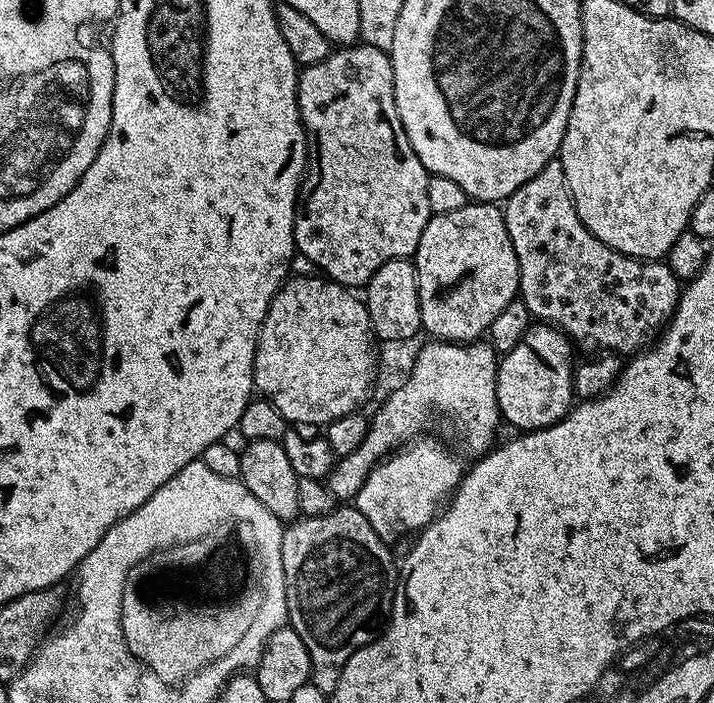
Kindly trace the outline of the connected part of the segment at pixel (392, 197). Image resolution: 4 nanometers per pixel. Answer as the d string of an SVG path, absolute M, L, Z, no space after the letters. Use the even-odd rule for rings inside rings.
M363 42L329 51L325 60L300 72L298 106L308 136L308 167L296 206L296 251L327 279L356 290L386 262L415 257L422 230L434 214L426 198L430 173L414 154L394 102L391 55Z

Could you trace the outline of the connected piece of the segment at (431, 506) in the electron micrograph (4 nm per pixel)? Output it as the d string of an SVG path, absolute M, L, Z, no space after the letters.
M425 434L377 464L354 497L354 506L383 540L392 542L395 536L419 533L435 520L440 499L442 502L456 491L465 471L465 465L460 465L459 458L452 456L446 445L439 444L432 434Z

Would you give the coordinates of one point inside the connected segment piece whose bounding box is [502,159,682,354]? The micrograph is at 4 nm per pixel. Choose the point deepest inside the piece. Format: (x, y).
(569, 279)

